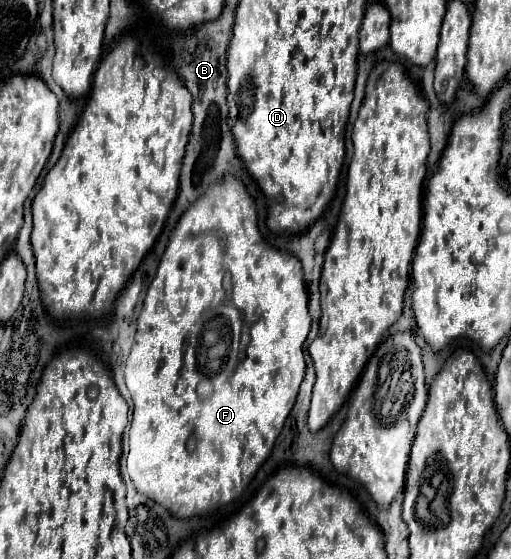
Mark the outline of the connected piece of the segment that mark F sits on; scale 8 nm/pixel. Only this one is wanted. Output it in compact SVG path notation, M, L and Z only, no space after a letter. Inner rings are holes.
M226 177L224 181L212 185L204 197L200 197L190 209L180 217L176 229L170 235L170 243L160 259L158 273L154 281L148 287L142 313L138 317L138 331L132 345L132 351L126 361L126 385L132 393L134 401L134 415L132 415L132 427L130 427L130 453L128 453L128 475L136 489L150 497L152 501L158 501L166 511L174 513L178 519L188 519L194 515L204 515L218 511L222 505L238 499L248 483L252 481L258 467L270 457L274 443L284 427L286 417L292 411L292 405L298 395L298 387L304 379L306 371L306 359L302 345L306 341L306 335L310 331L310 315L308 315L308 293L302 279L302 265L298 257L292 253L274 249L264 243L260 231L258 231L258 219L256 219L256 205L244 185L236 177ZM200 381L212 383L212 395L208 399L200 399L196 393L196 387ZM188 437L196 437L196 451L186 451Z

